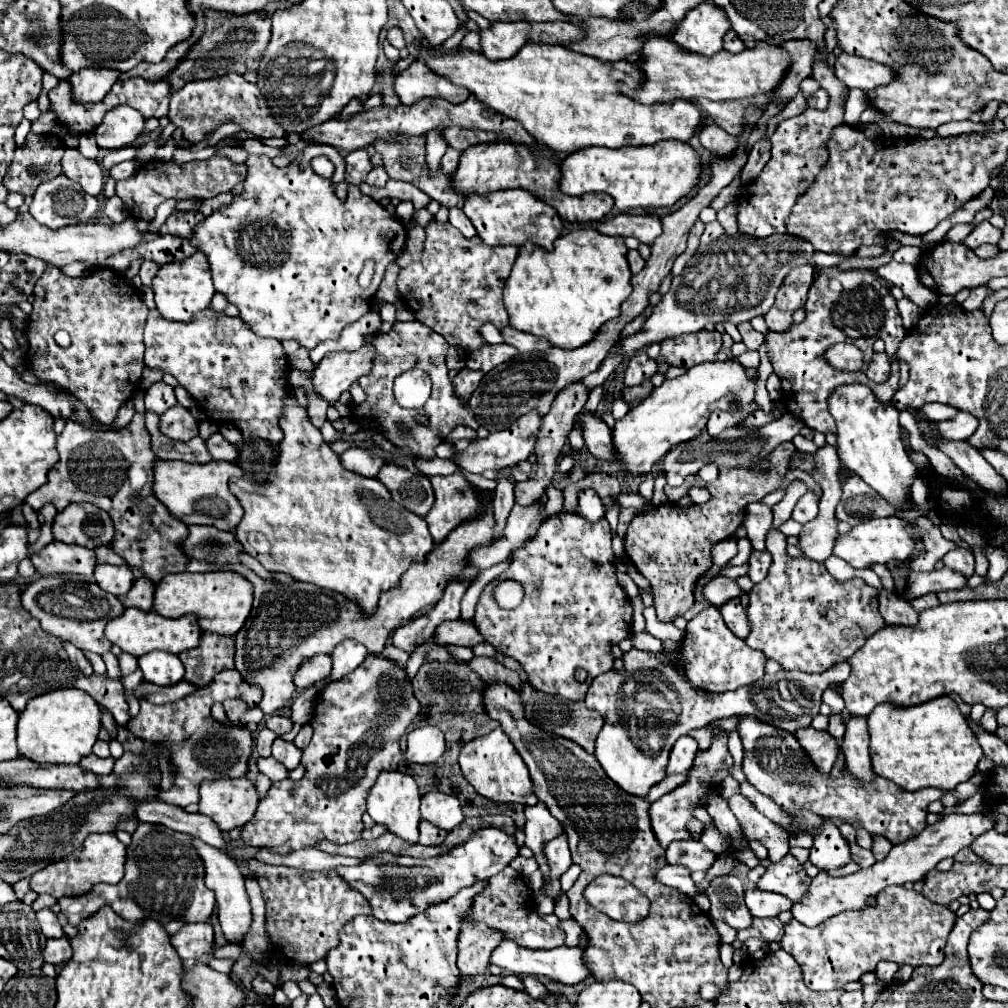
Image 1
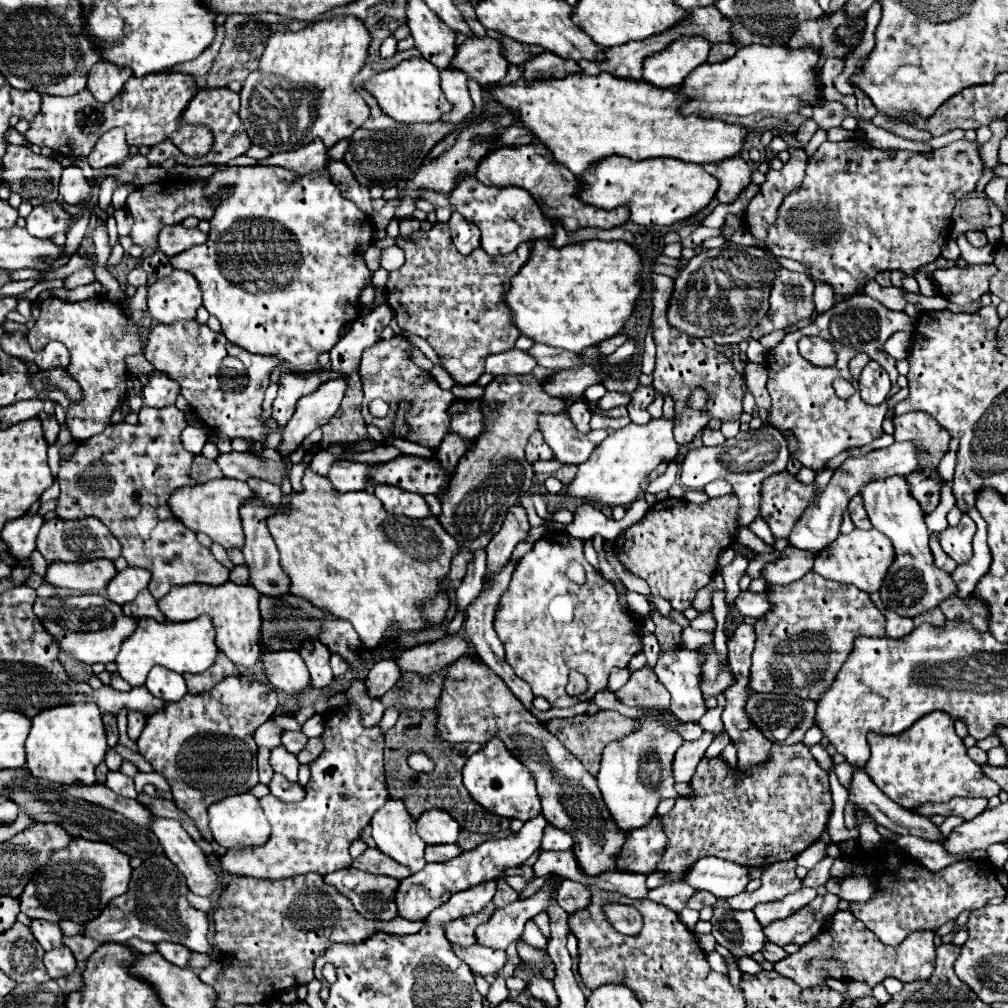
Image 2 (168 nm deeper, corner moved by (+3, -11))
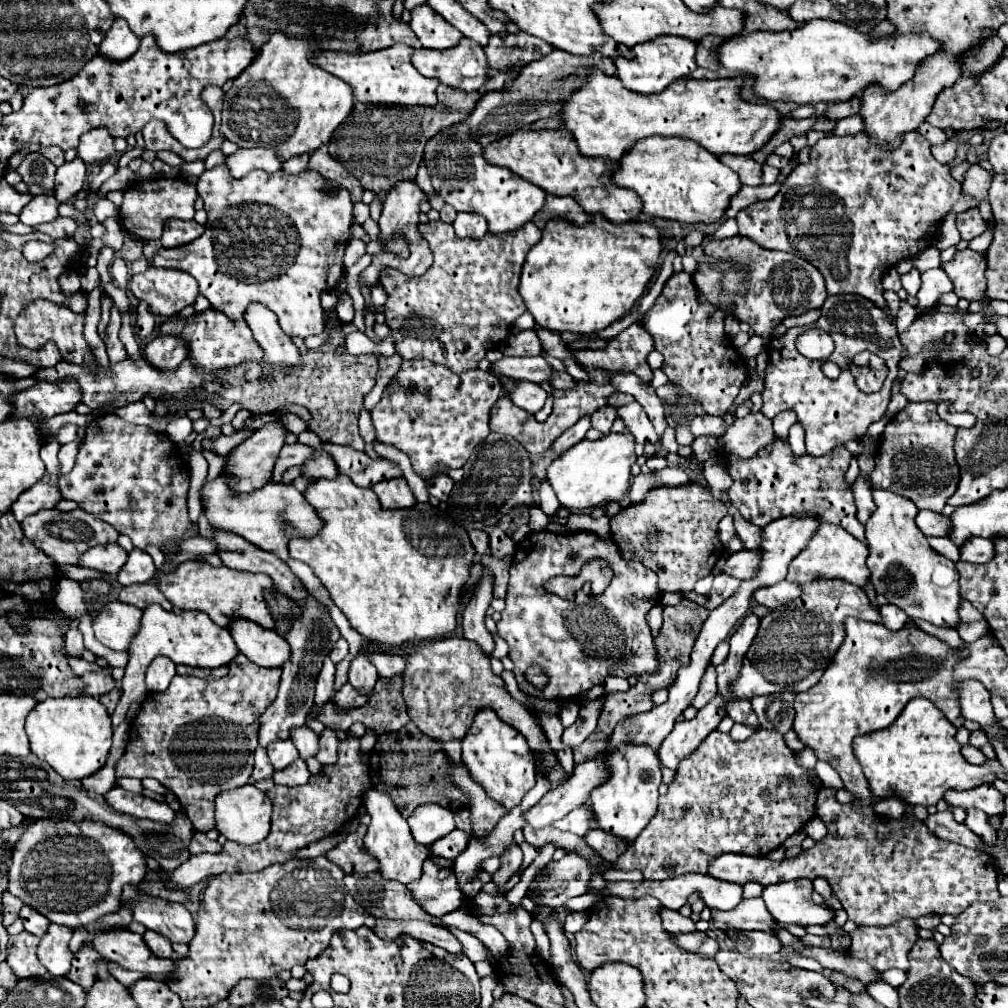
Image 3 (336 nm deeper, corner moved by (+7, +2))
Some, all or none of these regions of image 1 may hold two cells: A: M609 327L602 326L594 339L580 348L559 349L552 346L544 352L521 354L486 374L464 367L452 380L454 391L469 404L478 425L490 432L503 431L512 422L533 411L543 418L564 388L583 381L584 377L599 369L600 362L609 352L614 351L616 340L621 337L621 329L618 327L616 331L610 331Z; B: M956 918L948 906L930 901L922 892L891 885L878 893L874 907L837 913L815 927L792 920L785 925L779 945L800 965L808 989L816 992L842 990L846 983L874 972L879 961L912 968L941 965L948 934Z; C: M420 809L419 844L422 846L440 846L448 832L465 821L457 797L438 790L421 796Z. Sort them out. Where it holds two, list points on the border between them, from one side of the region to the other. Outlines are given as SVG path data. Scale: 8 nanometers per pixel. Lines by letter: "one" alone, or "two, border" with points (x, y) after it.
A: two, border (484, 374), (471, 392), (468, 402)
B: one
C: two, border (421, 820), (424, 819), (437, 827), (443, 828), (447, 832)

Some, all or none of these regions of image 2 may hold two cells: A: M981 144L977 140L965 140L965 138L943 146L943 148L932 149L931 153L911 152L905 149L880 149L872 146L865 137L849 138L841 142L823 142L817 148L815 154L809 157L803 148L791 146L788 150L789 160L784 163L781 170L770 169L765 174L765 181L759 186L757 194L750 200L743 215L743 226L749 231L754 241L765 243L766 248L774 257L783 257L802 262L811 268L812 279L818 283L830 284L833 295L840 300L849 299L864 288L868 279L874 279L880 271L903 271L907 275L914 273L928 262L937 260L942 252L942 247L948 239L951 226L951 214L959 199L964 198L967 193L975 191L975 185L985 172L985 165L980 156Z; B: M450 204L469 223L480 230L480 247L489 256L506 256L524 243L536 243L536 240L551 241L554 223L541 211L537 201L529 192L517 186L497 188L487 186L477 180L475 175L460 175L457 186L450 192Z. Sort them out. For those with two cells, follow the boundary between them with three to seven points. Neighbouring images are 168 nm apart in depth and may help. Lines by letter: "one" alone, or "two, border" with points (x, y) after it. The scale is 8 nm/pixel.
A: two, border (810, 157), (800, 185), (791, 191), (777, 208), (776, 218), (765, 233), (765, 242)
B: one

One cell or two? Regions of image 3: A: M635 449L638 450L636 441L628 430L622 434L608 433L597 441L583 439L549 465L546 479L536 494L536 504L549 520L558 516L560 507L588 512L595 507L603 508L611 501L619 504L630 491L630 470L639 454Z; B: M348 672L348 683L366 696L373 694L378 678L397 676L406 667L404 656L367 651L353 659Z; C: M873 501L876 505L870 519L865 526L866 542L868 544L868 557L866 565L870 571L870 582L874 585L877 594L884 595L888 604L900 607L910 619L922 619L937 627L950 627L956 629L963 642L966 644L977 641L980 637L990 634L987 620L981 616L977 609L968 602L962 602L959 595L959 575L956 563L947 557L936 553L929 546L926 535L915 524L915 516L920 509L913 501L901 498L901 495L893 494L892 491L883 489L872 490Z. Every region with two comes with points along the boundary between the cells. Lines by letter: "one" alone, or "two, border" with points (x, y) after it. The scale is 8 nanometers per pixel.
A: two, border (546, 479), (554, 493), (561, 506)
B: two, border (367, 651), (367, 658), (376, 669), (378, 677)
C: two, border (962, 602), (957, 609), (960, 622), (956, 630)

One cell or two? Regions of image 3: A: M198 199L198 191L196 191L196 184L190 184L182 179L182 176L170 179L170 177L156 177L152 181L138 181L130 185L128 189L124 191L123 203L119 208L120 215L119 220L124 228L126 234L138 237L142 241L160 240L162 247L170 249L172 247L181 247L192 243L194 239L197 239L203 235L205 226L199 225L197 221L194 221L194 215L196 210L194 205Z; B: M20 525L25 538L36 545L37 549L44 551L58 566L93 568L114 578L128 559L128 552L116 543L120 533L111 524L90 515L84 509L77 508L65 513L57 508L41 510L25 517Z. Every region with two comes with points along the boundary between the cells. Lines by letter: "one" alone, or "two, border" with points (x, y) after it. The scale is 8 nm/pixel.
A: two, border (192, 220), (170, 218), (163, 225), (160, 239)
B: two, border (115, 543), (109, 542), (90, 547), (79, 558), (79, 565)

